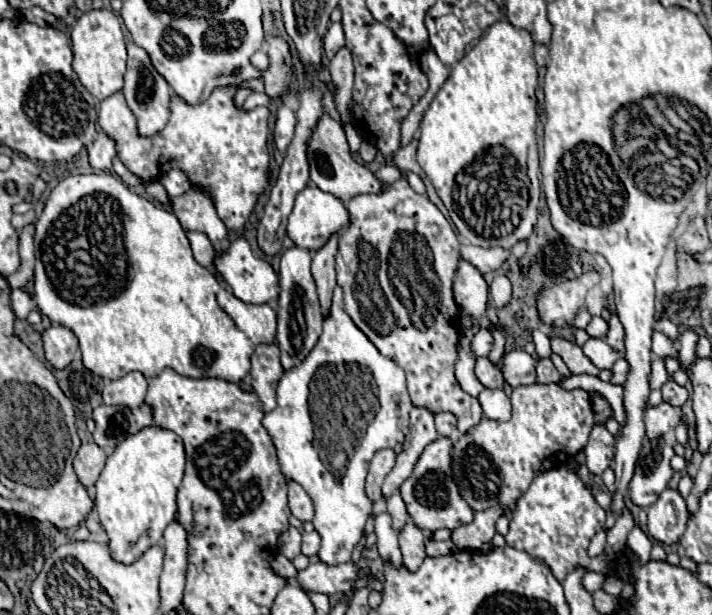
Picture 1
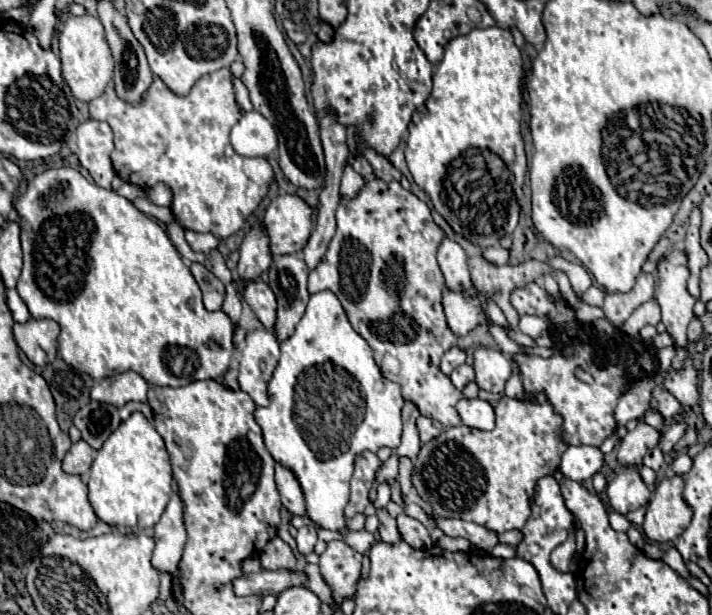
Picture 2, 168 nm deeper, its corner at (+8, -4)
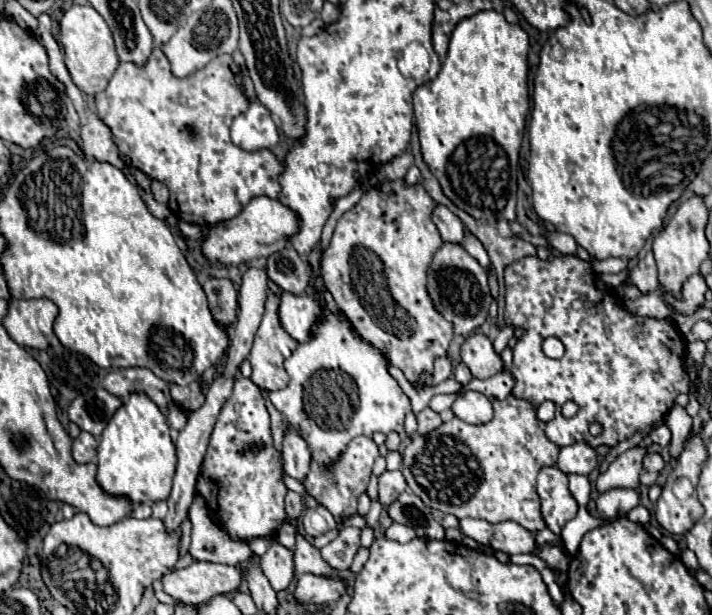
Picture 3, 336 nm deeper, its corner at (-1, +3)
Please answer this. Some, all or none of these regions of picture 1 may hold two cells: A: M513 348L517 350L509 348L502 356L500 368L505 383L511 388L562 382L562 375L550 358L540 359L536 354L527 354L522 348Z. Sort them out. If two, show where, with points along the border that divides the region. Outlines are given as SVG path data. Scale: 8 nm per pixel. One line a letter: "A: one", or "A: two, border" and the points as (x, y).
A: two, border (534, 354), (533, 356), (537, 360), (535, 374), (538, 382)

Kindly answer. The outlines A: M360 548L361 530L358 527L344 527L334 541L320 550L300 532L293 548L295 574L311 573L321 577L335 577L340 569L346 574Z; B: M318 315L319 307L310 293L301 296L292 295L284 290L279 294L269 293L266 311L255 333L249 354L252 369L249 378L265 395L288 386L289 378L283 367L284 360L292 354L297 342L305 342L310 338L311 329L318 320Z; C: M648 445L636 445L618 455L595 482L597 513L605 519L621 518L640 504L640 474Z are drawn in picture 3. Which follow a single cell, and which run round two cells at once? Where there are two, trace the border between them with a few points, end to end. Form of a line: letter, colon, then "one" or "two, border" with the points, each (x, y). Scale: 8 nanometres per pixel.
A: two, border (319, 550), (321, 557), (336, 572)
B: two, border (279, 294), (277, 307), (279, 324), (297, 341)
C: two, border (637, 488), (618, 486), (598, 494)

